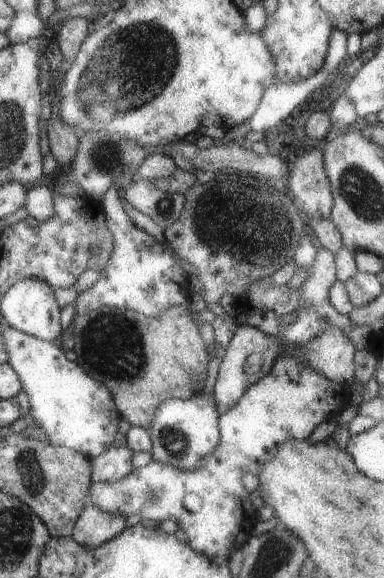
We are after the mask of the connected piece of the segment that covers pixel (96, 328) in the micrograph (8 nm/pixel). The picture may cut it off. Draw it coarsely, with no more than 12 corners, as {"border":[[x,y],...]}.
{"border":[[185,307],[75,314],[75,363],[148,428],[206,378]]}

